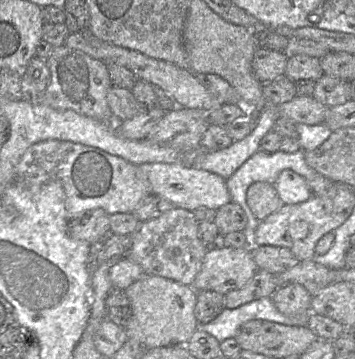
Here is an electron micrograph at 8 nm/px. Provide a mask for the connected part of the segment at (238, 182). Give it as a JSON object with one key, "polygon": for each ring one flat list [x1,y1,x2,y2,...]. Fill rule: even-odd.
{"polygon":[[302,149,294,153,285,153,281,150,266,153,258,150,226,179,231,201,238,204,247,217,245,232,250,237,260,221,254,216,246,202,249,186,255,182,274,185,279,174,286,169,294,171,304,179,315,178,318,173,306,163,304,153]]}

